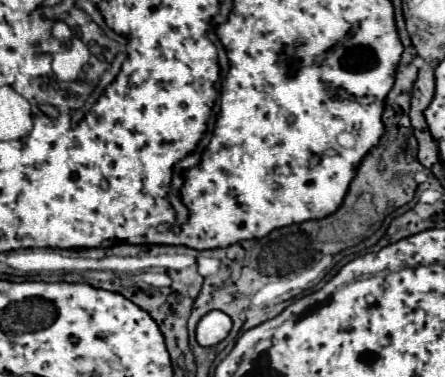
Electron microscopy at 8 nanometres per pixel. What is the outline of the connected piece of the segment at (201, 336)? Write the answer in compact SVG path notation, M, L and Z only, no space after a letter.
M210 311L200 319L200 323L196 327L196 339L202 347L218 345L228 335L230 327L232 327L232 321L226 313Z

